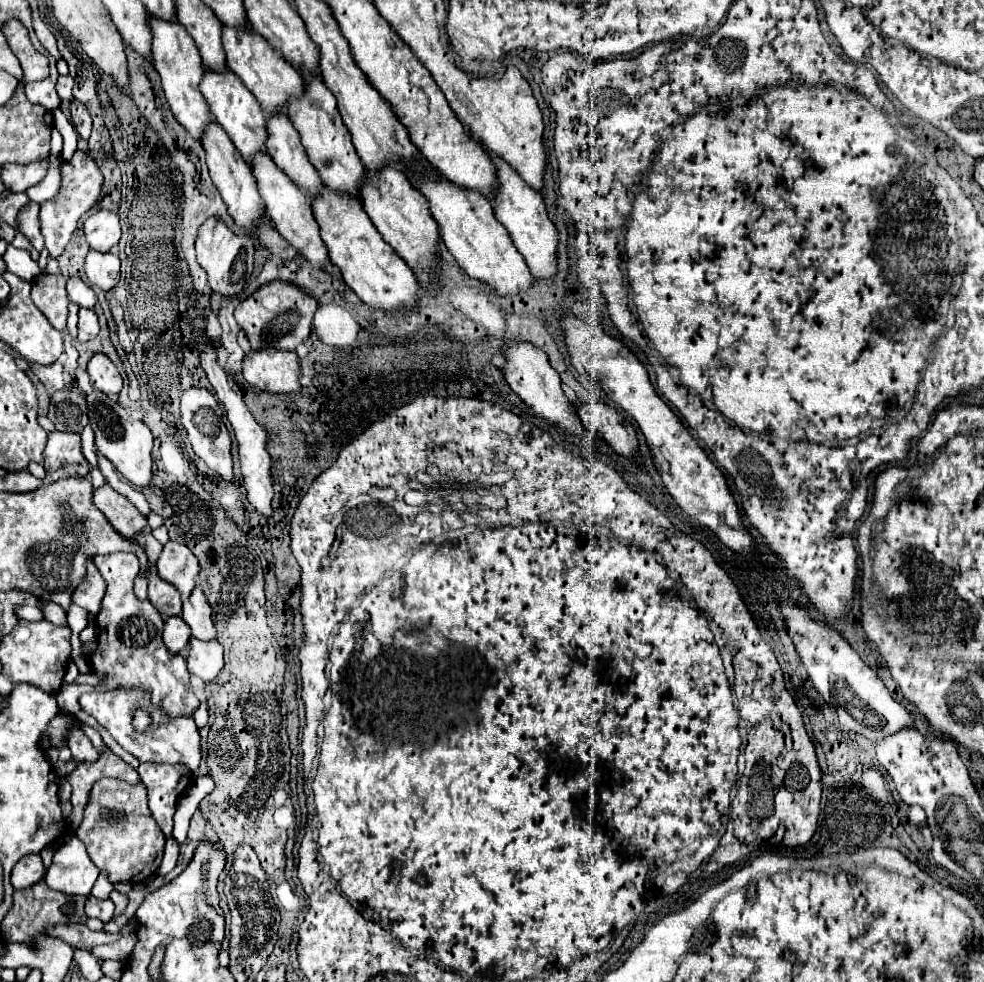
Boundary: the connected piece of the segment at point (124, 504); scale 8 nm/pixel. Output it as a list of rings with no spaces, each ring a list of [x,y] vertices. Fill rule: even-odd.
[[[109,483],[93,489],[93,503],[109,519],[113,529],[125,537],[133,539],[147,525],[147,517],[143,517],[137,507],[125,495],[117,493]]]

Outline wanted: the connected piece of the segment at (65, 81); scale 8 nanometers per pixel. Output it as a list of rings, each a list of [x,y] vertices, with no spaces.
[[[71,75],[59,77],[59,81],[57,81],[57,93],[59,93],[59,97],[71,101],[73,99],[73,93],[71,93],[73,91],[73,85],[75,85],[75,79]]]

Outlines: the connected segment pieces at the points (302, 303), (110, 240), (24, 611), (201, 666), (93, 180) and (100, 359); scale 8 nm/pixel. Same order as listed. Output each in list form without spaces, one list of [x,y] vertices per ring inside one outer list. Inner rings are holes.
[[[273,281],[269,285],[263,285],[243,303],[239,303],[239,307],[235,309],[235,319],[239,327],[245,331],[253,349],[275,347],[275,349],[295,351],[295,347],[309,337],[315,311],[317,311],[317,301],[307,297],[295,285]]]
[[[107,209],[93,213],[85,221],[85,237],[93,251],[101,251],[101,253],[111,251],[121,237],[119,215]]]
[[[17,607],[15,615],[19,619],[29,619],[29,621],[37,621],[37,619],[45,619],[43,611],[39,607]]]
[[[191,639],[191,649],[187,655],[187,669],[189,673],[201,677],[205,683],[213,681],[219,671],[223,669],[223,649],[217,641],[201,643]]]
[[[77,149],[69,161],[61,163],[61,187],[53,199],[41,203],[41,213],[39,213],[41,233],[45,237],[45,247],[49,249],[51,257],[59,257],[63,253],[73,231],[77,229],[79,217],[85,215],[99,201],[101,189],[103,189],[103,173],[99,171],[89,151]]]
[[[95,353],[87,365],[87,373],[91,377],[91,385],[107,395],[117,395],[123,387],[123,379],[115,367],[115,363],[103,355]]]

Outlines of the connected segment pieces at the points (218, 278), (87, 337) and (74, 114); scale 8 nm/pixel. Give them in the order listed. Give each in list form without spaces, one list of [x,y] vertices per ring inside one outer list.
[[[211,219],[201,225],[195,245],[197,245],[197,263],[205,269],[211,291],[225,295],[225,297],[239,295],[245,289],[245,285],[253,273],[253,241],[251,241],[251,237],[249,235],[237,237],[227,229],[227,225],[223,225],[217,219]]]
[[[79,309],[79,341],[91,341],[99,333],[97,315],[91,309]]]
[[[79,101],[71,103],[71,123],[73,123],[75,131],[81,137],[89,137],[91,135],[91,117],[89,117],[89,111]]]

